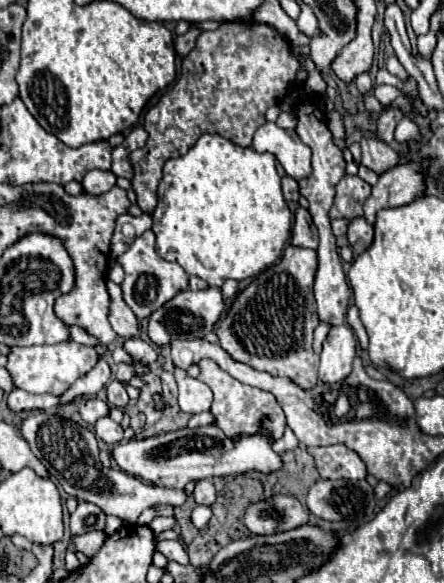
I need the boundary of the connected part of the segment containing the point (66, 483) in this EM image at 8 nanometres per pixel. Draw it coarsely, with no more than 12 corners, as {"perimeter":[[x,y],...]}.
{"perimeter":[[36,413],[22,437],[72,497],[136,523],[184,489],[104,473],[94,433]]}

